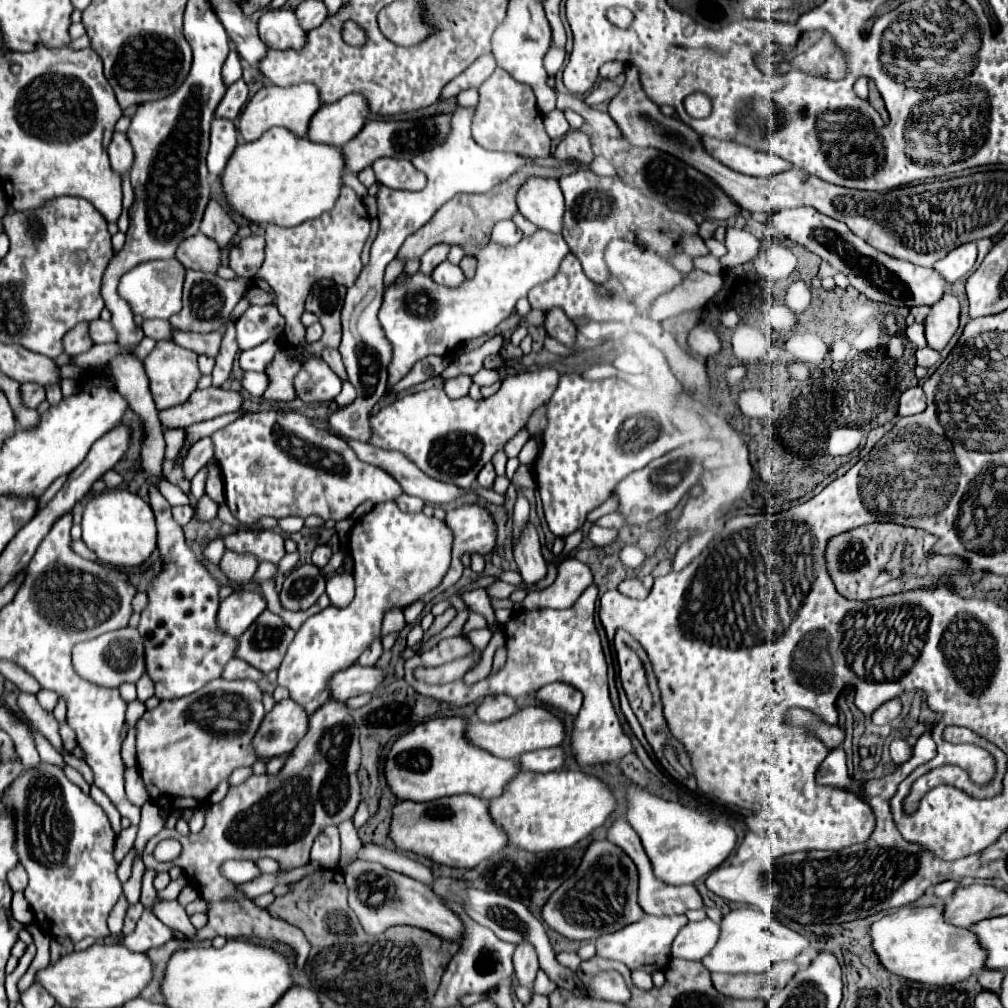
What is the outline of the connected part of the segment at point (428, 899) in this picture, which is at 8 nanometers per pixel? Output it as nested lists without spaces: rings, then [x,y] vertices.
[[[356,860],[354,864],[350,864],[344,872],[344,878],[348,886],[348,904],[356,912],[360,924],[368,934],[380,934],[390,926],[408,924],[438,934],[448,942],[462,940],[462,918],[458,918],[458,914],[454,914],[454,910],[450,910],[444,900],[426,884],[392,872],[382,864],[370,864],[364,860]]]

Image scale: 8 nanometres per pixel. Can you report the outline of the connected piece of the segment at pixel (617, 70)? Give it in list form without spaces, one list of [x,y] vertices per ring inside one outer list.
[[[608,62],[608,64],[604,64],[600,68],[600,76],[604,80],[616,80],[616,76],[622,74],[622,72],[624,72],[624,64],[622,62]]]

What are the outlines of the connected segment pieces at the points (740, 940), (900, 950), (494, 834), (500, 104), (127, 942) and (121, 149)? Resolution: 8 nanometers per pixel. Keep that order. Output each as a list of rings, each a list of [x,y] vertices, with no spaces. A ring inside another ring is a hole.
[[[736,908],[730,910],[720,924],[720,938],[716,946],[702,958],[700,962],[710,972],[722,972],[722,974],[740,974],[740,972],[752,972],[762,974],[770,970],[774,962],[782,960],[794,960],[804,948],[808,948],[808,938],[800,936],[798,932],[782,926],[774,916],[752,910],[752,908]]]
[[[934,906],[898,908],[896,912],[890,912],[872,922],[868,934],[872,938],[872,952],[888,972],[920,984],[944,986],[966,980],[974,972],[982,970],[986,960],[986,952],[976,942],[976,936],[970,930],[950,926],[944,920],[942,908]]]
[[[470,794],[446,796],[432,802],[398,802],[392,808],[388,838],[398,850],[414,852],[432,862],[452,868],[474,868],[508,844],[508,836],[488,814],[488,802]]]
[[[496,68],[494,74],[478,88],[478,92],[480,100],[472,120],[472,136],[482,148],[538,158],[546,158],[550,154],[550,138],[544,130],[542,114],[530,86],[514,80],[510,74],[506,74],[506,70]]]
[[[144,906],[144,912],[136,924],[136,930],[128,936],[124,936],[120,940],[122,946],[126,946],[128,950],[132,952],[144,952],[148,948],[156,948],[156,946],[162,946],[166,944],[168,940],[172,940],[174,934],[168,926],[164,926],[156,916],[154,912]]]
[[[114,132],[112,142],[108,146],[108,156],[110,156],[110,162],[116,172],[124,174],[126,170],[132,168],[134,154],[132,154],[132,146],[130,146],[126,132]]]

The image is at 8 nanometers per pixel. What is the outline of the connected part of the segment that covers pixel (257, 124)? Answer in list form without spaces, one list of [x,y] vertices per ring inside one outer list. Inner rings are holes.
[[[298,84],[290,88],[280,88],[280,86],[264,86],[260,88],[252,100],[246,104],[240,124],[238,124],[238,134],[244,142],[258,140],[266,130],[280,126],[286,130],[294,130],[294,134],[304,136],[308,132],[310,118],[314,112],[320,108],[320,98],[318,98],[318,88],[312,84]]]

